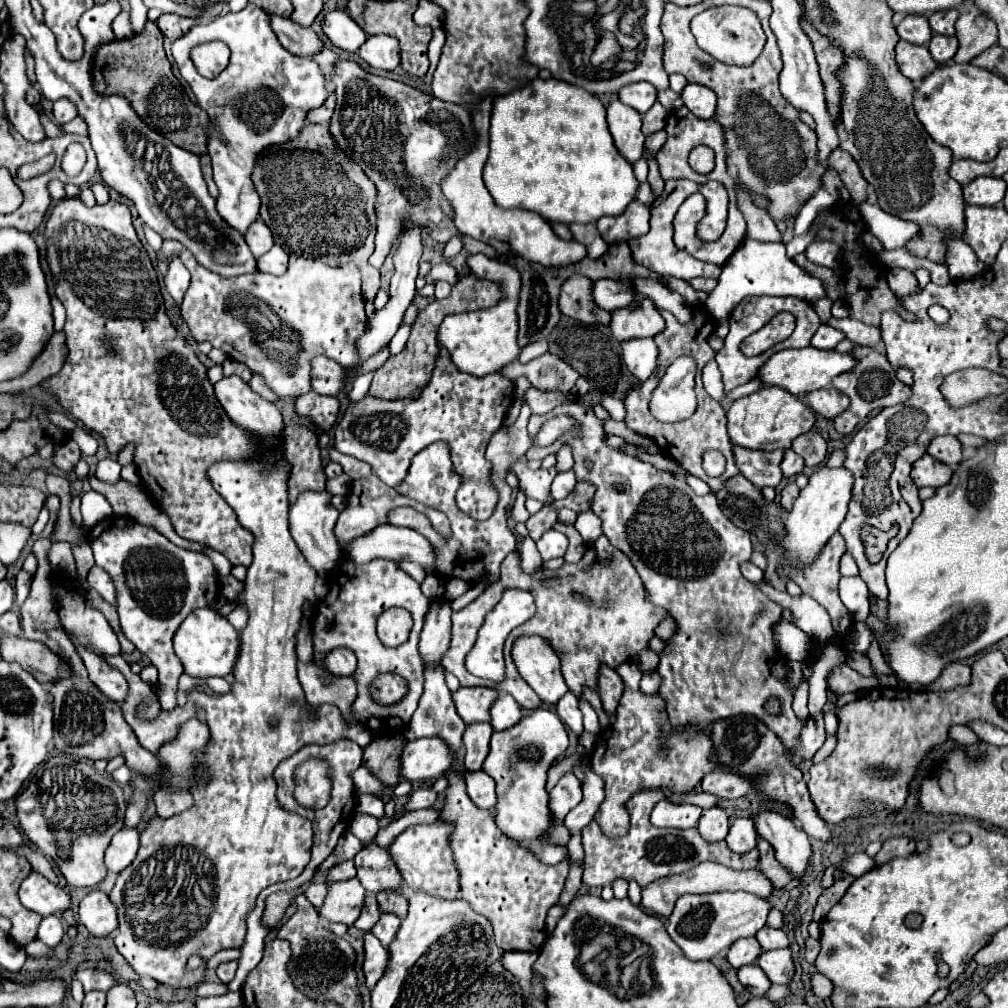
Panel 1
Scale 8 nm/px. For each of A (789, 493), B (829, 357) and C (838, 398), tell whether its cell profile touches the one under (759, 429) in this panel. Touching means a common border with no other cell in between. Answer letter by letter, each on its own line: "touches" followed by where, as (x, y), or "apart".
A: apart
B: touches (784, 389)
C: touches (811, 407)

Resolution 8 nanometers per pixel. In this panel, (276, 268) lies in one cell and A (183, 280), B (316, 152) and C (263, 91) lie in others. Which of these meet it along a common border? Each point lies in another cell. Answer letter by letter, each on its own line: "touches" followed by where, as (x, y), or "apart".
A: apart
B: touches (283, 249)
C: touches (265, 252)

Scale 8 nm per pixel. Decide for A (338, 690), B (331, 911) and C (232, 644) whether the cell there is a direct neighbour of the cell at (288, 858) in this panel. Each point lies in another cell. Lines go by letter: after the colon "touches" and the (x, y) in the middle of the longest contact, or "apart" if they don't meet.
A: touches (338, 708)
B: apart
C: touches (240, 651)

